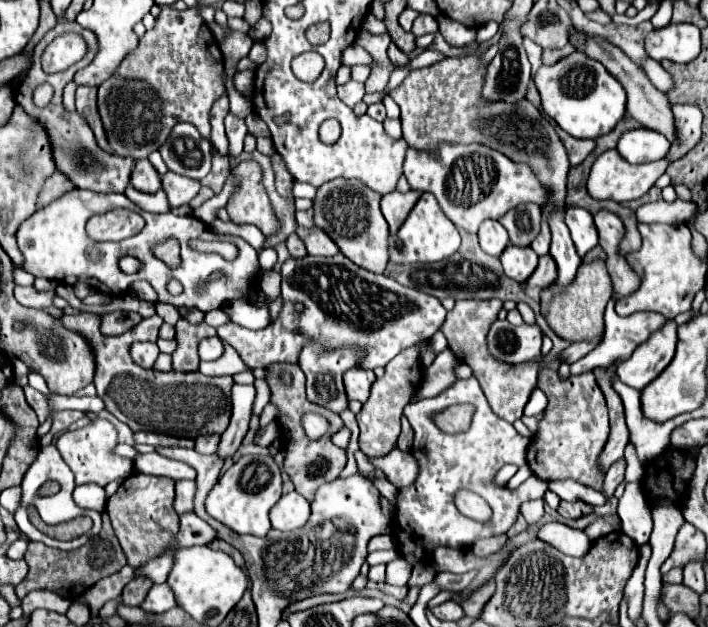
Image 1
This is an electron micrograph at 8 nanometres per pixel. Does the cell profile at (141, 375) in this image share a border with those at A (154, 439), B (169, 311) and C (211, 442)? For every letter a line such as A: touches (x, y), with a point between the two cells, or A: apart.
A: touches (164, 433)
B: touches (160, 317)
C: touches (207, 433)

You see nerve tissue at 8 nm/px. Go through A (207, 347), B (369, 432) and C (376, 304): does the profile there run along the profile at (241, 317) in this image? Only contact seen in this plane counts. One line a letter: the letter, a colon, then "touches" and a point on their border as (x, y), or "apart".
A: apart
B: apart
C: touches (248, 328)

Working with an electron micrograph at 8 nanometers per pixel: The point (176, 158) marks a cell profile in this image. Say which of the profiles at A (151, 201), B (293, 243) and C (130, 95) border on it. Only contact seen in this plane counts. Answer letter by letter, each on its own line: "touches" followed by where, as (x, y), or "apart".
A: apart
B: apart
C: touches (192, 125)

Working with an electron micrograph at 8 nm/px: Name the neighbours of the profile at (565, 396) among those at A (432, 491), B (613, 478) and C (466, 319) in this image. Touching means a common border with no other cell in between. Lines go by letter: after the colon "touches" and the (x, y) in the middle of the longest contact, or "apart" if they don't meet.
A: touches (540, 478)
B: touches (603, 481)
C: touches (537, 376)

